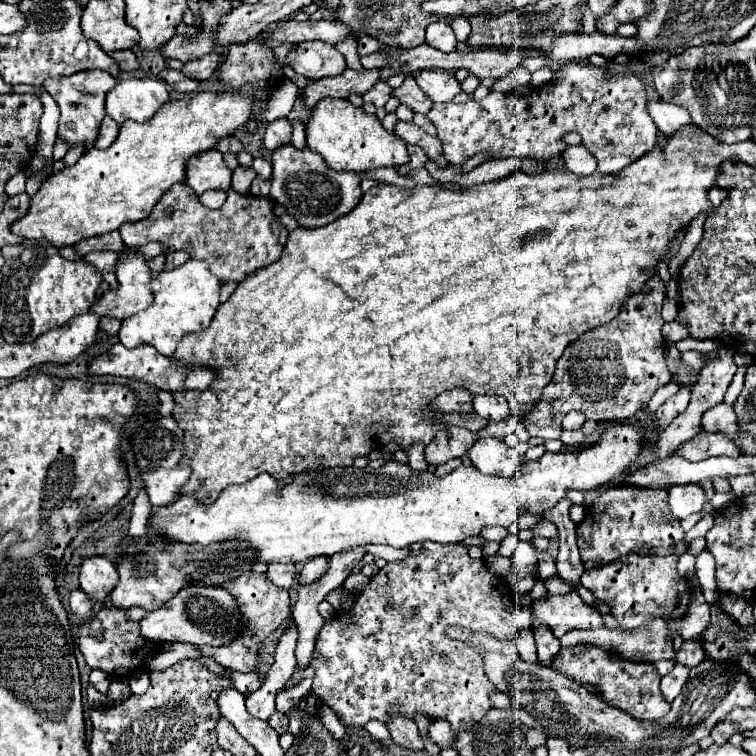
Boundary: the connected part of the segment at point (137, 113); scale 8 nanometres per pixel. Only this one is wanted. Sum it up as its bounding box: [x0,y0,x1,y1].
[107,79,169,125]

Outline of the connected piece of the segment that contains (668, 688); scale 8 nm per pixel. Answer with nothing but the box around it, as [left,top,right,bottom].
[661,665,689,703]

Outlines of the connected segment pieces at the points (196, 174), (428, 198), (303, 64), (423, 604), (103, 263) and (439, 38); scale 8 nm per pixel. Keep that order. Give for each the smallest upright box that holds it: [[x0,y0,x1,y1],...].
[[185,149,233,195],[173,125,727,503],[287,41,347,79],[309,543,519,733],[83,251,119,287],[425,21,457,53]]

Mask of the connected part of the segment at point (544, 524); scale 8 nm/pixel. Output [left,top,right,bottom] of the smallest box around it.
[531,519,557,539]

